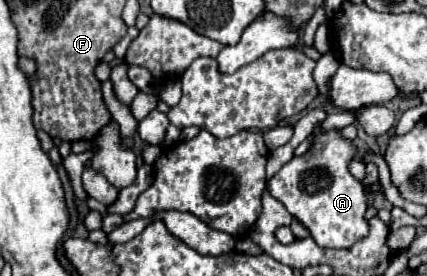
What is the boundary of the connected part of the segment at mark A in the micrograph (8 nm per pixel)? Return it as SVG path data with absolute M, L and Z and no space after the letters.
M316 123L314 131L314 141L310 149L302 157L290 159L270 181L268 181L268 191L272 197L276 197L286 211L296 217L308 231L310 237L320 245L320 247L330 247L330 249L348 249L356 241L368 235L368 221L366 221L366 209L368 209L368 197L364 185L350 173L348 163L356 157L356 145L350 139L344 139L340 129L332 131L322 131L320 123Z

